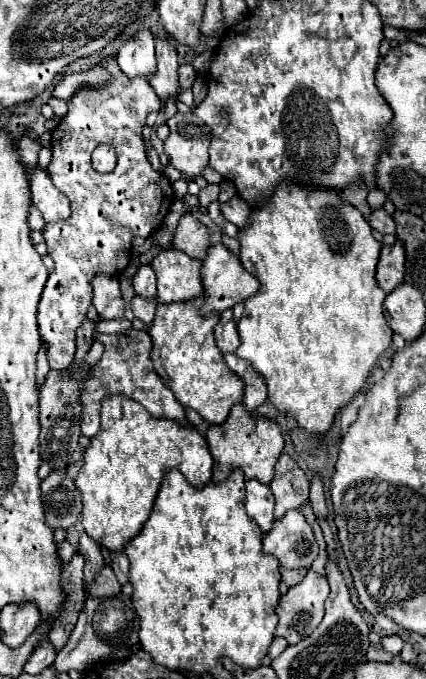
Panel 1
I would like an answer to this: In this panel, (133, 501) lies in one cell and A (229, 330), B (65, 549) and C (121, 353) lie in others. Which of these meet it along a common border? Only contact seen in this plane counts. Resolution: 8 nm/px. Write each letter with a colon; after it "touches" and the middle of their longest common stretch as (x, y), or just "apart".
A: apart
B: apart
C: touches (140, 405)

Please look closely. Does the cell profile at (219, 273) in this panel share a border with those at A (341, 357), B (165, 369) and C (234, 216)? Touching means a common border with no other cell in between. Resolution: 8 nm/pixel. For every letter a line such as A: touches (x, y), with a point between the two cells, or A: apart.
A: touches (252, 275)
B: touches (202, 306)
C: apart

